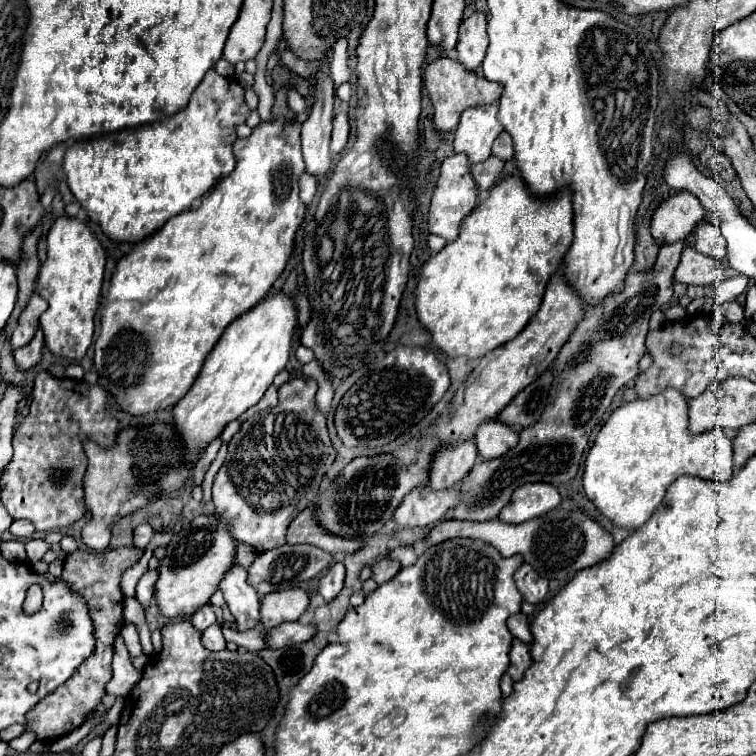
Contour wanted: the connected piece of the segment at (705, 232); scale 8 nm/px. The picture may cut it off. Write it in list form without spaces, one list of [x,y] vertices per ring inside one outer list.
[[[701,225],[699,231],[695,233],[697,241],[695,241],[695,251],[713,257],[715,261],[723,261],[727,255],[727,243],[725,237],[721,233],[721,229],[717,225]]]

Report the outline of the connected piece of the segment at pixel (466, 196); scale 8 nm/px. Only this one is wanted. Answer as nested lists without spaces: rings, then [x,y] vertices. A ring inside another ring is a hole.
[[[451,155],[441,165],[441,175],[437,179],[437,187],[431,197],[431,209],[429,209],[429,231],[443,237],[445,241],[453,241],[459,235],[461,219],[467,217],[467,213],[473,211],[477,205],[477,185],[469,171],[469,159],[465,155]]]

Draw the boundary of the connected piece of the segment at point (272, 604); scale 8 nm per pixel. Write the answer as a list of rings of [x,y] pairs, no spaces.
[[[283,589],[267,593],[261,601],[263,627],[275,629],[283,621],[297,621],[309,607],[309,595],[303,589]]]

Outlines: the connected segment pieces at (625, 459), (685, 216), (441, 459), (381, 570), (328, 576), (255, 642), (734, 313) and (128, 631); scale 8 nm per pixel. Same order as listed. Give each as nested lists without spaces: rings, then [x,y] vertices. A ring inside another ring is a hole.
[[[665,389],[651,399],[623,403],[611,413],[587,455],[583,489],[613,525],[637,529],[657,509],[665,489],[681,475],[729,481],[733,475],[733,443],[723,429],[691,435],[687,431],[687,399],[675,389]]]
[[[679,191],[663,201],[653,213],[651,233],[661,245],[685,239],[703,215],[705,209],[701,201],[689,191]]]
[[[463,441],[453,447],[439,449],[435,453],[433,465],[431,465],[431,481],[433,489],[449,489],[457,485],[473,467],[477,461],[477,447],[473,441]]]
[[[383,557],[373,565],[373,579],[377,585],[383,585],[383,583],[391,581],[399,573],[399,569],[401,569],[401,563],[397,559]]]
[[[341,561],[333,563],[333,567],[319,579],[319,593],[325,601],[333,601],[341,589],[343,589],[343,579],[345,579],[345,567]]]
[[[223,627],[223,633],[225,633],[227,641],[243,645],[247,651],[261,651],[261,649],[267,647],[267,633],[263,629],[253,629],[253,631],[239,633],[239,631],[233,631],[229,627]]]
[[[723,303],[723,305],[719,305],[717,307],[717,311],[727,319],[727,321],[743,321],[745,317],[743,317],[743,307],[739,305],[739,303]]]
[[[125,623],[125,627],[121,629],[121,635],[125,639],[125,645],[131,653],[131,659],[135,659],[137,655],[141,655],[141,645],[139,645],[139,633],[137,633],[137,627],[133,623]]]

